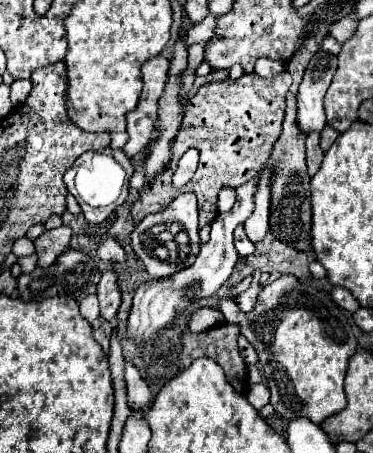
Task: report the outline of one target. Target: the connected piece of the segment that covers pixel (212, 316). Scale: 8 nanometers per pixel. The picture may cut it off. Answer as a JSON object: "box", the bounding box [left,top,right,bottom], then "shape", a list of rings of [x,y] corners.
{"box":[189,307,223,333],"shape":[[[201,307],[201,309],[197,309],[191,315],[191,319],[189,319],[189,331],[201,333],[201,331],[207,331],[207,329],[219,325],[219,323],[223,323],[221,311],[211,309],[211,307]]]}

